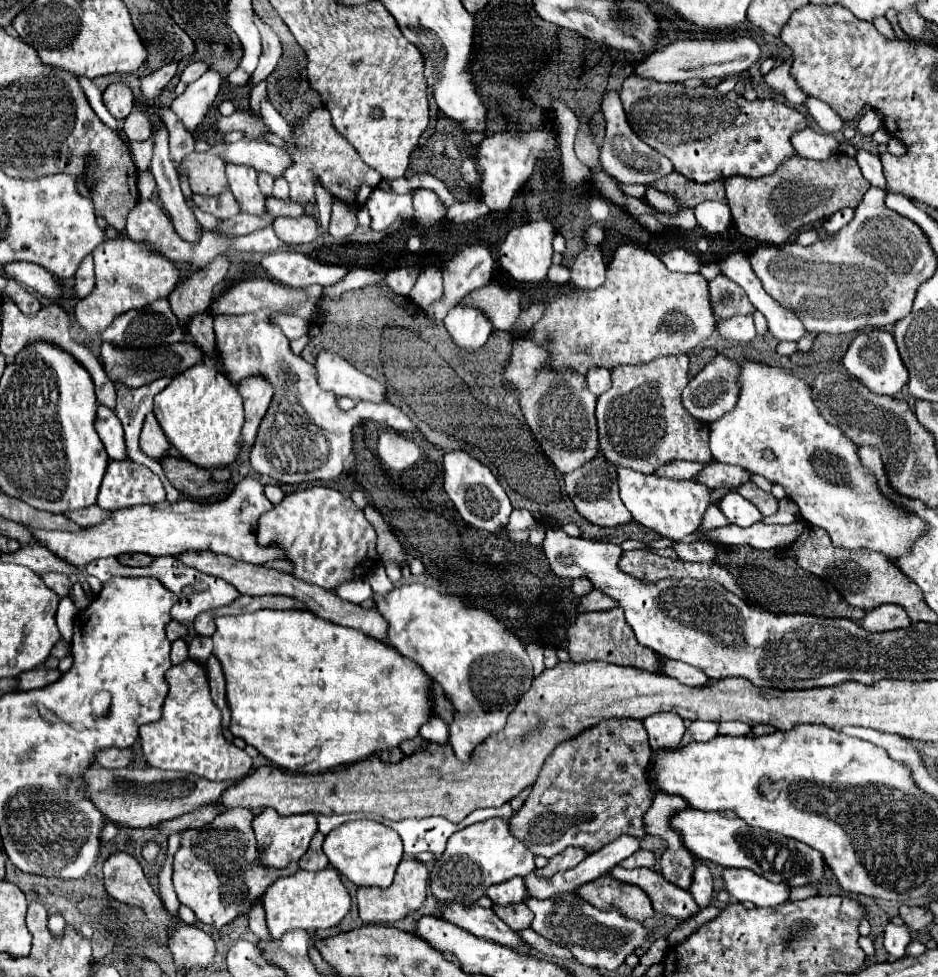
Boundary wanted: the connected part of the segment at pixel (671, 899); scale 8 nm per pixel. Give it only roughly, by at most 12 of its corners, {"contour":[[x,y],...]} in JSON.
{"contour":[[614,866],[612,876],[642,888],[656,912],[680,924],[700,912],[688,890],[650,868]]}

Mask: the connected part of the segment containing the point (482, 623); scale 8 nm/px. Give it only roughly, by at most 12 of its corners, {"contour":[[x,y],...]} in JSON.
{"contour":[[424,584],[374,594],[388,642],[442,686],[458,760],[532,684],[492,612]]}

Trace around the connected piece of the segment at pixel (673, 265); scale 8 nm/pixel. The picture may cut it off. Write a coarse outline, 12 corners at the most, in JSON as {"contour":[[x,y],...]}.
{"contour":[[682,248],[662,258],[674,272],[698,272],[700,260]]}

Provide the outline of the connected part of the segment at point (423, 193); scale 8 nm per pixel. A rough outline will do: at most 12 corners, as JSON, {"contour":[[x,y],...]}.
{"contour":[[416,188],[414,218],[430,228],[446,216],[446,204],[430,188]]}

